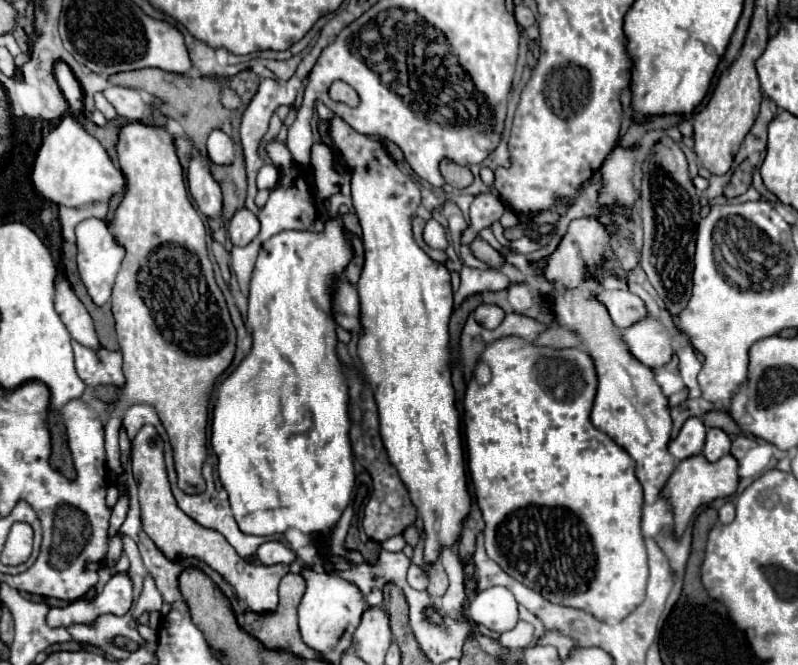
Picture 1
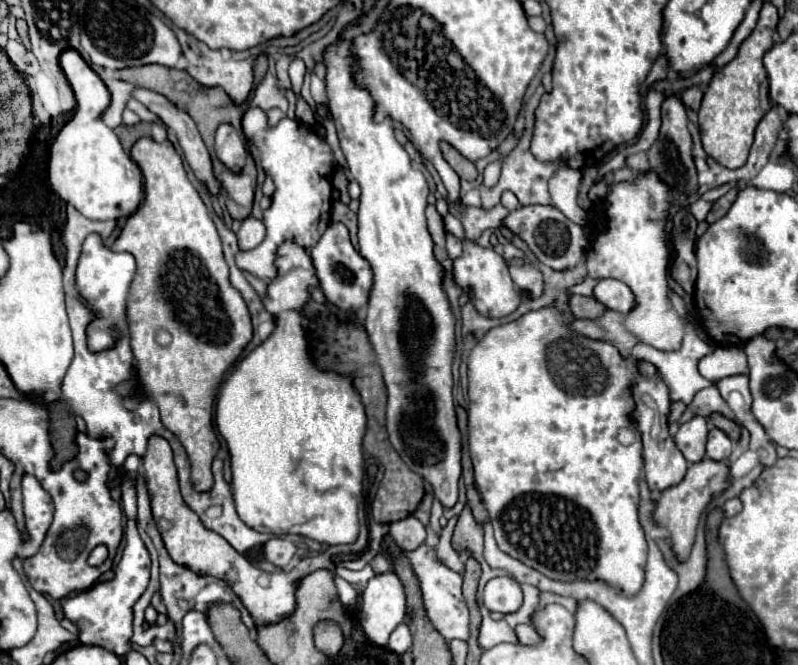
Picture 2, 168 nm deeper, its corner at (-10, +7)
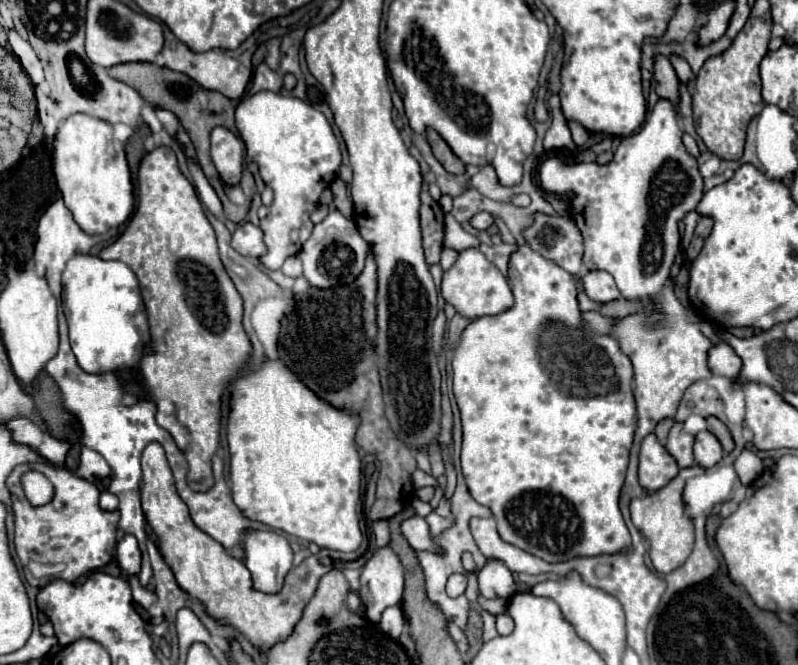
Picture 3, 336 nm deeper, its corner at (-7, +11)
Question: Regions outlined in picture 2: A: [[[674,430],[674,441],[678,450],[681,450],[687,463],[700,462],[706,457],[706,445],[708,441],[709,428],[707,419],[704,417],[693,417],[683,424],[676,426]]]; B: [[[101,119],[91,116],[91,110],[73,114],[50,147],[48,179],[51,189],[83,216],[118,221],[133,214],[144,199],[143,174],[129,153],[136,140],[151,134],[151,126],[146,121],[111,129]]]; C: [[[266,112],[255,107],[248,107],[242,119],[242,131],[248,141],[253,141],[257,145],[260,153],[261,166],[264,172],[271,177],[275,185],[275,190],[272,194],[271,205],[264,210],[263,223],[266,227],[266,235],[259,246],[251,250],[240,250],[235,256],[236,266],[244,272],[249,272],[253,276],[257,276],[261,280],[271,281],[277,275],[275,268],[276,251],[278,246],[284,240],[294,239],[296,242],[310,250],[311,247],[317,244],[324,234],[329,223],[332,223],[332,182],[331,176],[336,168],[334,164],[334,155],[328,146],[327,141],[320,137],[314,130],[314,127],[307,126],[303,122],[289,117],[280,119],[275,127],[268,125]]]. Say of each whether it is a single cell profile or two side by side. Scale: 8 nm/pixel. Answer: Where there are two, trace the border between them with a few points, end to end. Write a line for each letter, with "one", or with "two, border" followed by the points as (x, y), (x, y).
A: one
B: two, border (114, 129), (120, 146), (128, 154)
C: one

